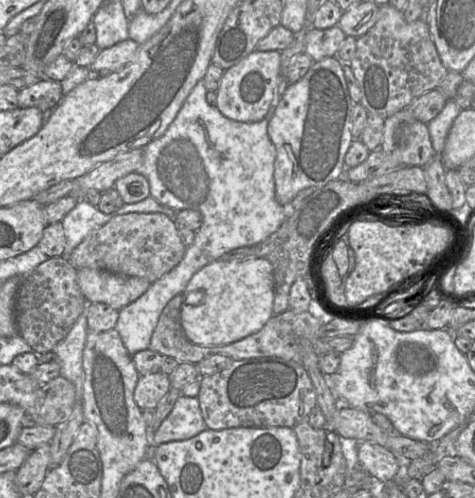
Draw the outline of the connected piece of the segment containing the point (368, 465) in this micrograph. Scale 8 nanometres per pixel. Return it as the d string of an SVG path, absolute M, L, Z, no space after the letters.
M361 441L357 454L364 470L380 481L392 481L399 471L396 455L372 441Z

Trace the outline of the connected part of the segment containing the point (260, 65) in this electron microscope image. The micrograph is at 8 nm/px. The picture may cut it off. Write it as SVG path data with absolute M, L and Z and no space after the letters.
M253 51L224 71L216 90L216 108L227 118L240 122L257 122L269 111L280 75L280 51Z

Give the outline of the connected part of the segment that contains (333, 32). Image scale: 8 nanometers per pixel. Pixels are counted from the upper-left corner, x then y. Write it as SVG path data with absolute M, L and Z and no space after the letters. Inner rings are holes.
M338 25L326 29L310 27L305 34L304 53L314 61L336 56L346 37Z

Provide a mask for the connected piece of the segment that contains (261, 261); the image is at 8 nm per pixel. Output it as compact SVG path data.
M266 257L216 260L197 271L182 292L181 325L186 337L198 345L225 345L259 331L273 314L274 274Z

